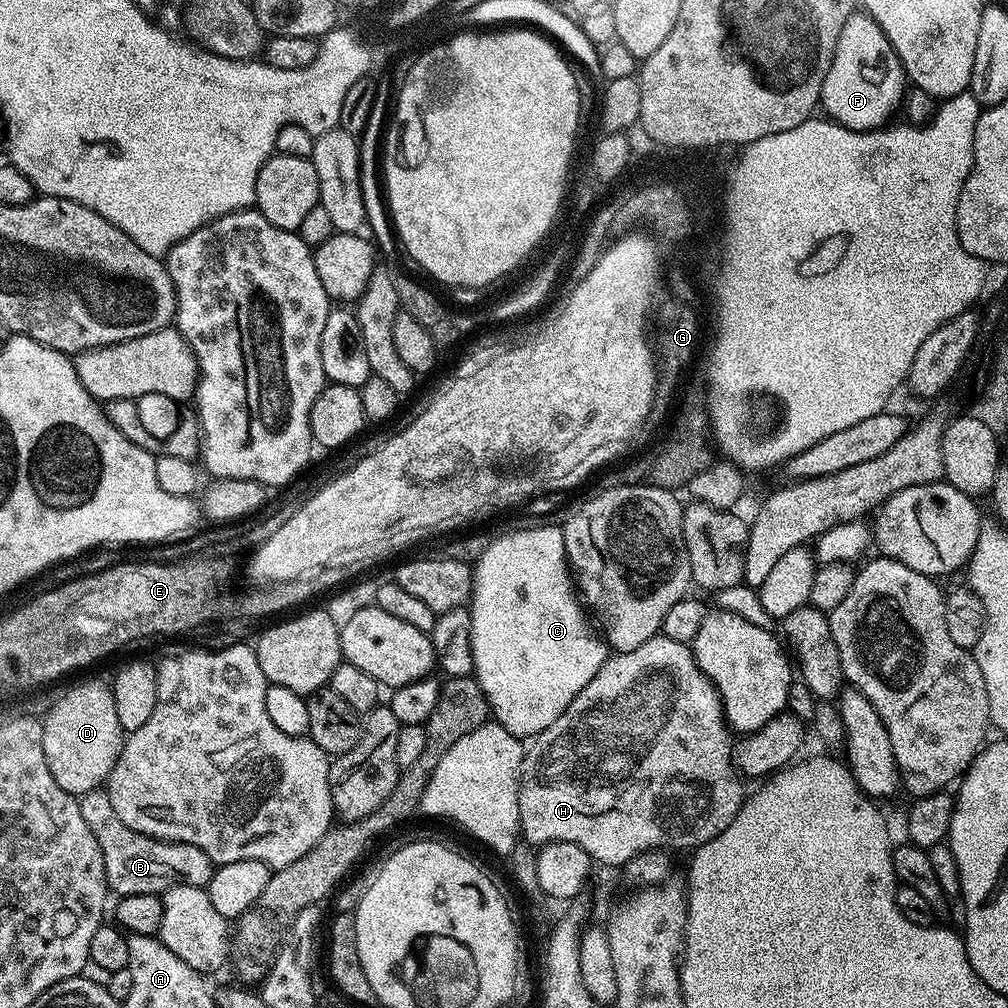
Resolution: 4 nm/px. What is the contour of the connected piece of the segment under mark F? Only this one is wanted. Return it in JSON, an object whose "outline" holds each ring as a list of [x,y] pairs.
{"outline":[[[863,10],[853,12],[846,26],[842,26],[842,34],[836,36],[834,58],[830,62],[830,70],[826,70],[826,82],[822,82],[819,107],[828,111],[825,112],[827,119],[855,132],[871,132],[874,128],[883,128],[893,119],[892,111],[901,107],[905,87],[905,70],[882,26],[878,26],[874,17]]]}

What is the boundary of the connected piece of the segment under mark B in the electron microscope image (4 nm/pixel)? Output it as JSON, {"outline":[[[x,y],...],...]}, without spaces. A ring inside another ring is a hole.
{"outline":[[[101,786],[78,797],[82,818],[90,826],[98,846],[102,846],[102,862],[106,866],[108,887],[117,897],[130,894],[163,894],[179,882],[207,889],[214,871],[209,856],[193,844],[177,844],[174,840],[156,840],[153,836],[130,830],[114,812],[107,787]]]}

